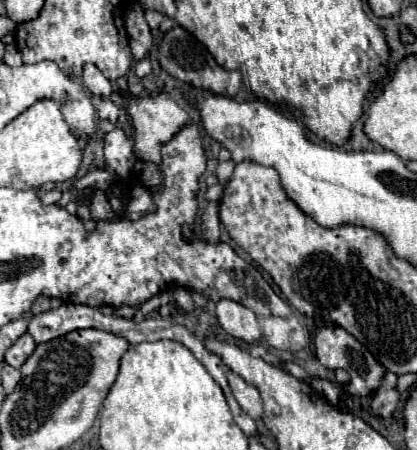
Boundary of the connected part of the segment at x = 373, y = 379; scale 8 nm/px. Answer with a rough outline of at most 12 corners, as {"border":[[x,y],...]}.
{"border":[[338,325],[314,331],[316,357],[346,369],[346,391],[368,397],[384,367]]}

